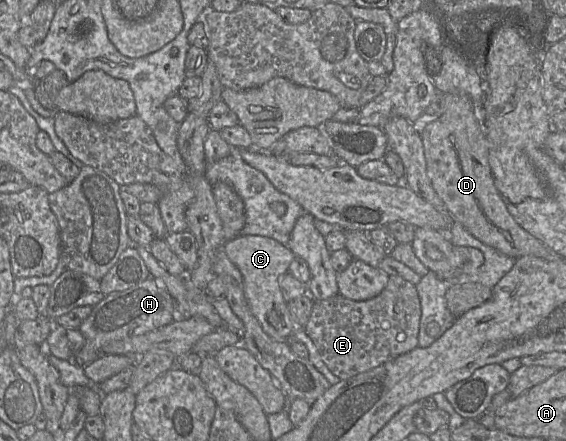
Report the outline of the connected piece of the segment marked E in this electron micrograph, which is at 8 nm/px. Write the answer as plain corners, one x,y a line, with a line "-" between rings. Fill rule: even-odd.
389,276
382,292
374,298
355,301
337,294
325,300
314,300
311,315
305,327
323,362
340,379
367,372
379,365
418,347
421,302
414,284
400,276

